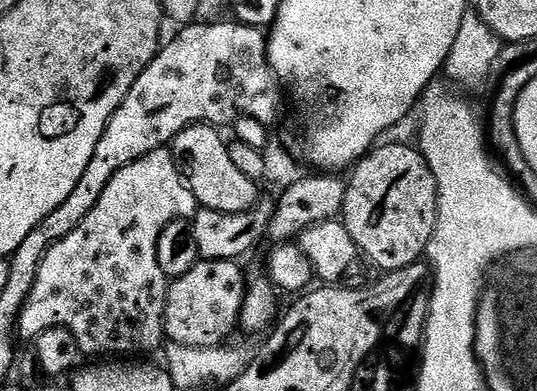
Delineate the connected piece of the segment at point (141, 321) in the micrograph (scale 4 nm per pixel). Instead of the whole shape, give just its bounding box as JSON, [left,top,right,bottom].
[19,147,198,358]

